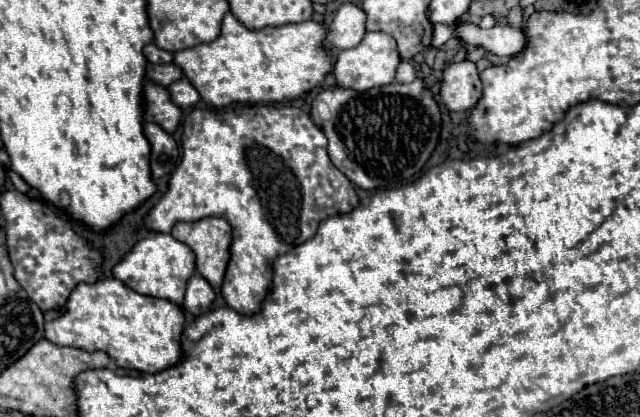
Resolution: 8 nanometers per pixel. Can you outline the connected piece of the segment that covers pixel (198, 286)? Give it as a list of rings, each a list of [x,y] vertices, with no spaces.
[[[195,273],[189,279],[189,287],[185,291],[185,301],[183,301],[183,309],[187,313],[193,313],[195,317],[207,313],[211,309],[211,303],[215,301],[215,291],[209,285],[209,281],[205,281],[205,277],[201,277],[199,273]]]

